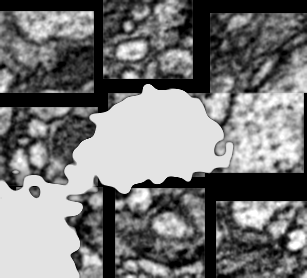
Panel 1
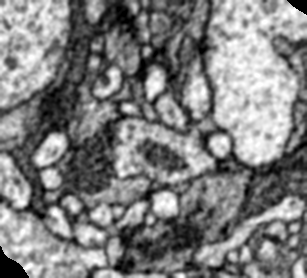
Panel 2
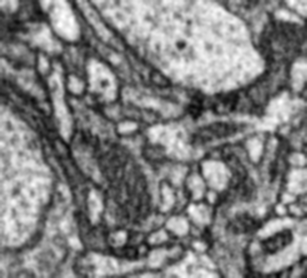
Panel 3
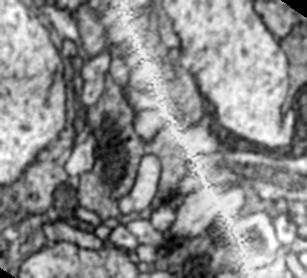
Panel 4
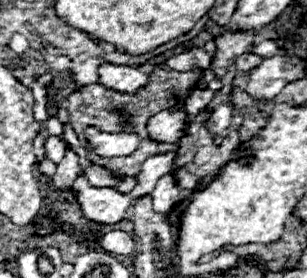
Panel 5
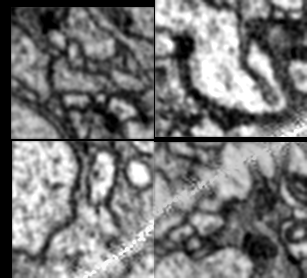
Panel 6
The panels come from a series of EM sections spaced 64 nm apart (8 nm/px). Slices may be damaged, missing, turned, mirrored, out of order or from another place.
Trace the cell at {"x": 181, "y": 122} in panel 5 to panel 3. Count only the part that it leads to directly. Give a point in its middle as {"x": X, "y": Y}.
{"x": 126, "y": 128}

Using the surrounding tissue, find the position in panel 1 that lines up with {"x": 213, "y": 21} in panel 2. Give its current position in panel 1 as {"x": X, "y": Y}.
{"x": 273, "y": 86}

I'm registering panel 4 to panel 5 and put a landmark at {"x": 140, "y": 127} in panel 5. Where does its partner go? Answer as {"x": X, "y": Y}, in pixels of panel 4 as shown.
{"x": 139, "y": 152}

